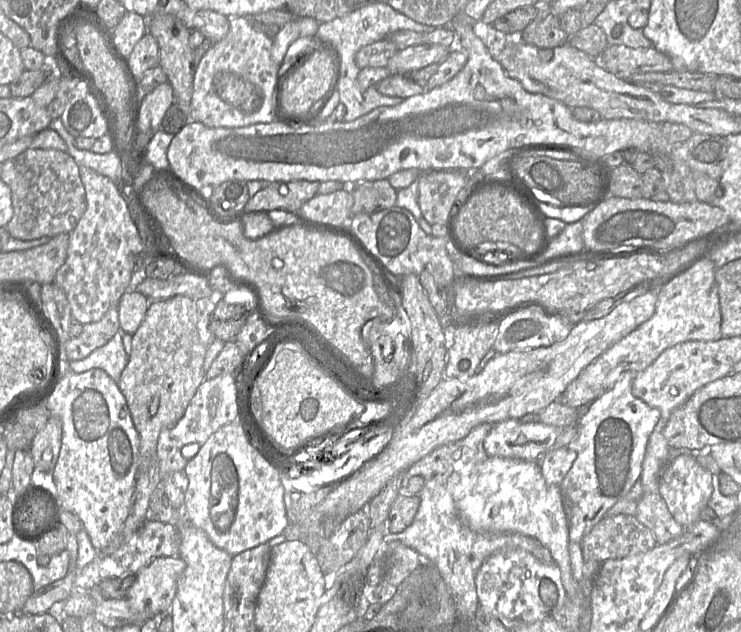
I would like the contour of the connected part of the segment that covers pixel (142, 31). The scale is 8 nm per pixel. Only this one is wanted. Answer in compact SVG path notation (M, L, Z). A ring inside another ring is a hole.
M127 11L119 24L111 31L118 51L128 57L137 42L148 32L148 17Z

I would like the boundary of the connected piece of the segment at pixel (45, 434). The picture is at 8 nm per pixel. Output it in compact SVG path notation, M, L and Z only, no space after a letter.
M51 416L30 446L35 469L53 473L60 453L61 439L62 422L58 417Z

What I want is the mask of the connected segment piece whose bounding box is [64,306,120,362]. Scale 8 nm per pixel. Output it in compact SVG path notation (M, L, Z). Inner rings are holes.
M112 306L101 320L83 325L78 337L70 338L64 344L67 359L71 362L88 357L94 350L104 346L119 331L119 311Z

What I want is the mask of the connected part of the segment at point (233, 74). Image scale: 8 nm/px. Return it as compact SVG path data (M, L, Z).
M227 17L229 32L225 38L215 42L200 58L194 70L193 94L190 104L191 120L207 127L239 128L257 123L275 121L272 102L280 76L279 67L271 56L273 40L264 32L256 30L246 17Z

